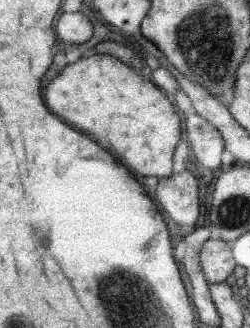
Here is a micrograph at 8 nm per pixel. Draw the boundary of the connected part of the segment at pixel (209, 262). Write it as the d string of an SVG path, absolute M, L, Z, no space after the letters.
M210 238L203 243L200 263L209 283L223 282L234 272L233 245L232 241Z

